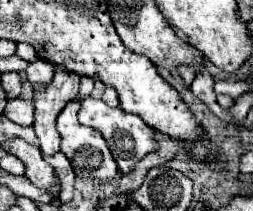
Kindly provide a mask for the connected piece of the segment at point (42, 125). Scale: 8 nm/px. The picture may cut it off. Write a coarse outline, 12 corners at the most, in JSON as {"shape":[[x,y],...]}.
{"shape":[[55,66],[35,90],[33,128],[43,156],[59,152],[56,120],[79,94],[79,76]]}

